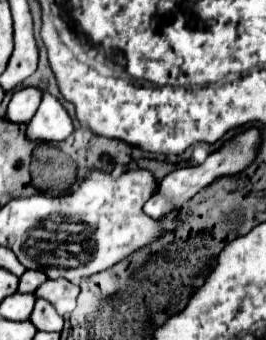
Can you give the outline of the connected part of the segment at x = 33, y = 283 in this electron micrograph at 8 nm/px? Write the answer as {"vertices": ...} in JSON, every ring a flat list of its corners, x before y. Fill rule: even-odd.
{"vertices":[[27,270,21,278,19,278,19,288,17,292,35,292,43,282,47,280,47,276,43,276,43,272,39,270]]}

